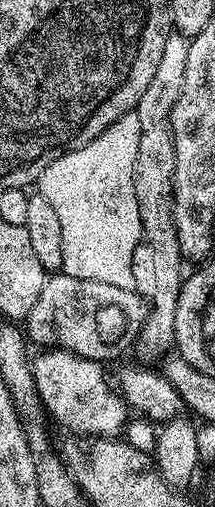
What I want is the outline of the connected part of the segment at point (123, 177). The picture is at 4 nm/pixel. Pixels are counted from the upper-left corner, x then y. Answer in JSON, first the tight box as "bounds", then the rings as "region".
{"bounds":[37,112,142,288],"region":[[[137,112],[125,113],[116,119],[92,143],[57,157],[39,175],[37,192],[52,203],[56,219],[60,219],[60,239],[62,240],[61,272],[77,279],[92,279],[115,287],[134,288],[132,279],[132,251],[142,242],[140,207],[136,207],[136,191],[132,187],[132,171],[136,163],[136,150],[140,144],[140,119]]]}

